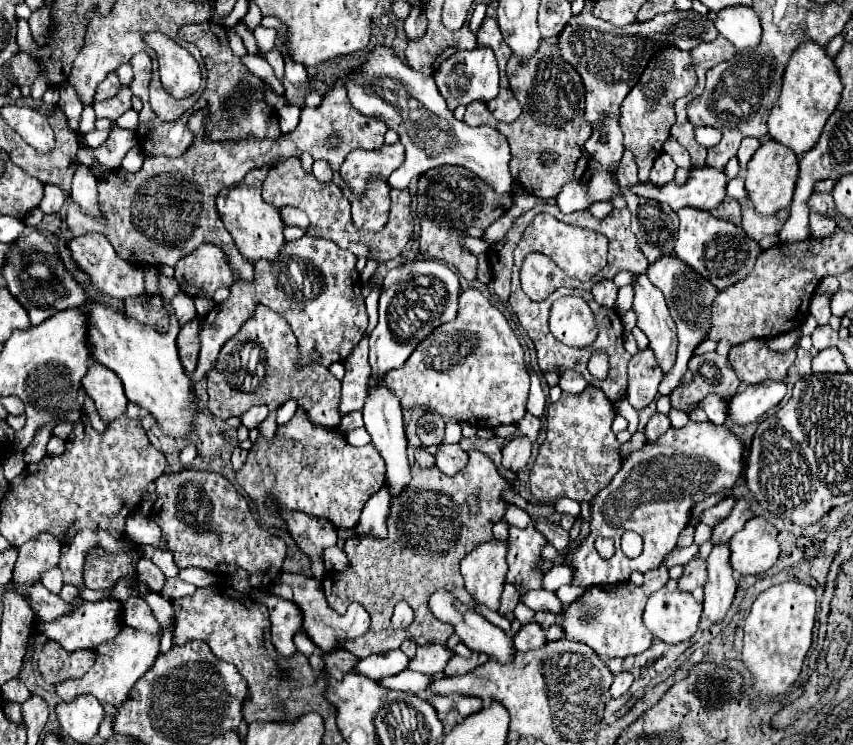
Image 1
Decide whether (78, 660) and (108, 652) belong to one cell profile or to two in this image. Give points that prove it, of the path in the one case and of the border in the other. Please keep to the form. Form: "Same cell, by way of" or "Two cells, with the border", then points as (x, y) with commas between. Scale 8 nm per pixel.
Two cells, with the border (55, 685), (64, 682), (68, 678), (82, 678), (88, 670), (91, 670), (96, 657), (94, 650)

